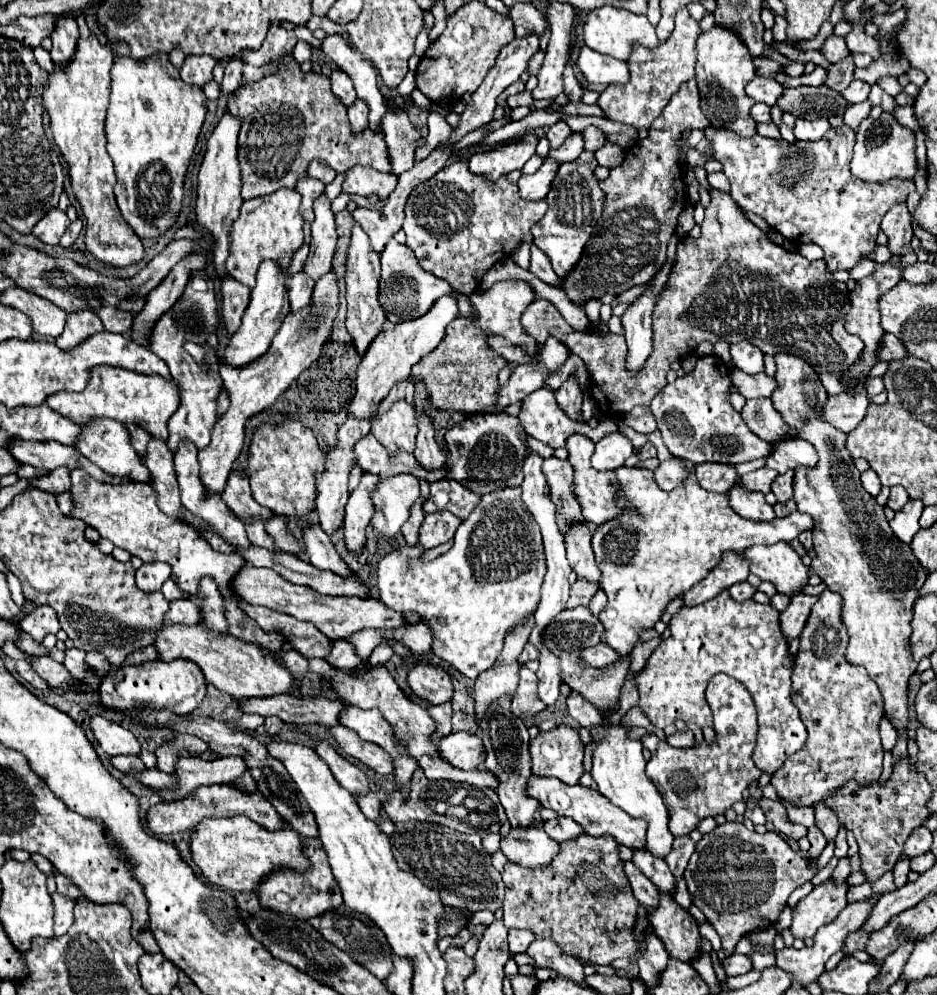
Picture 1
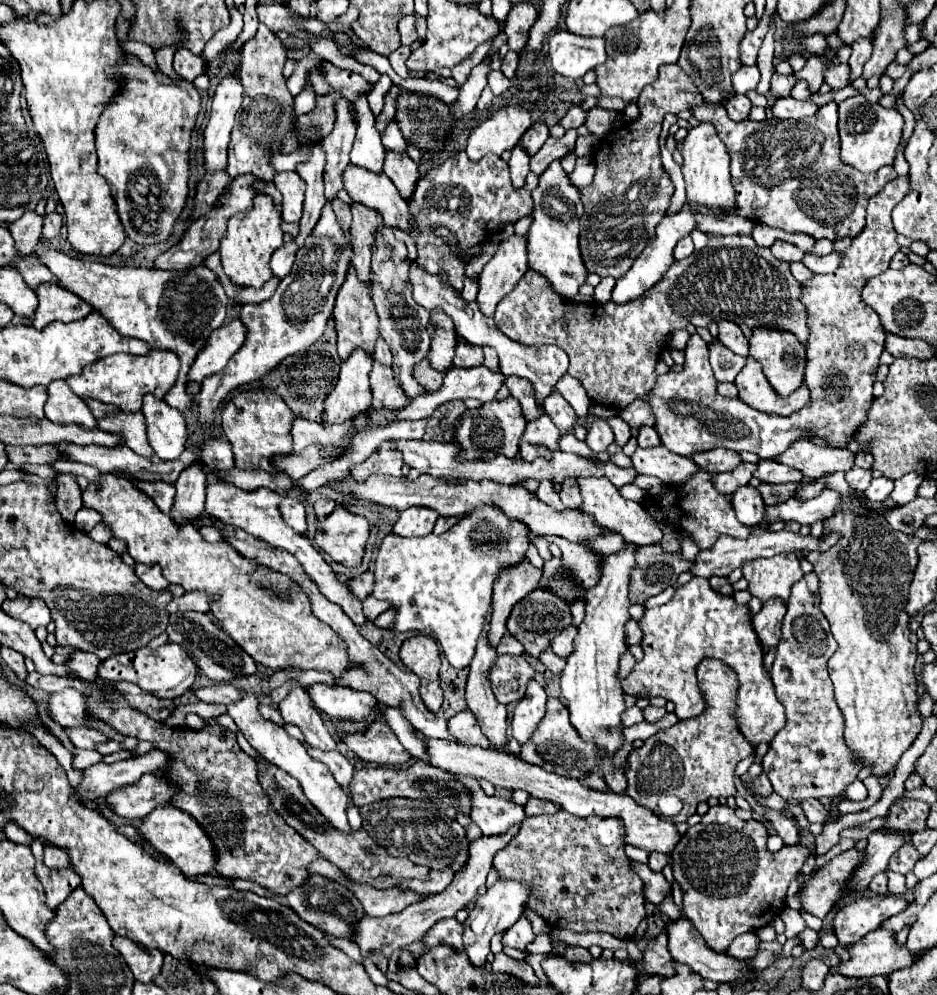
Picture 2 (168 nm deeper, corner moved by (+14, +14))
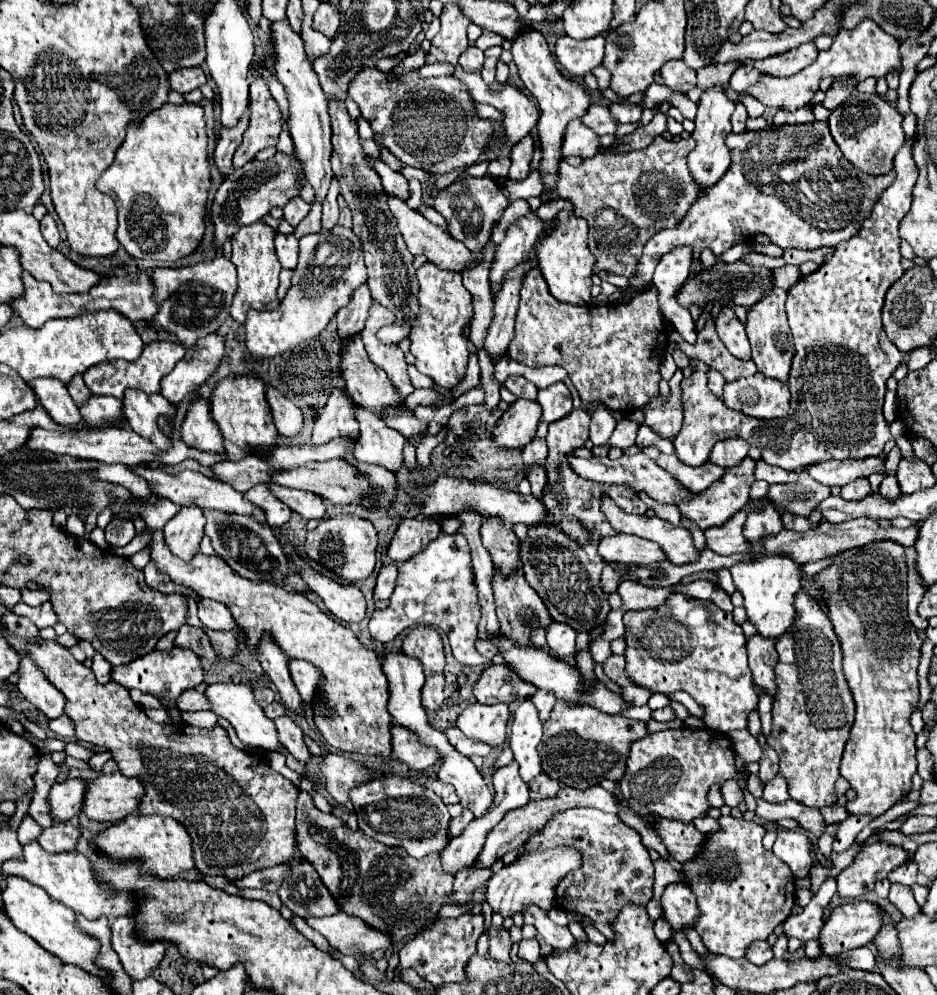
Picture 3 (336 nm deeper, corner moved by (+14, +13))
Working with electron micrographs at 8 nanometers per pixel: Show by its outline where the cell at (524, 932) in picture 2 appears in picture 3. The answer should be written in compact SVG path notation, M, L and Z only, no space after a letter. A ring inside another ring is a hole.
M530 938L530 940L522 940L522 942L520 942L520 948L518 948L518 956L534 964L534 962L540 958L538 940L536 940L536 938Z

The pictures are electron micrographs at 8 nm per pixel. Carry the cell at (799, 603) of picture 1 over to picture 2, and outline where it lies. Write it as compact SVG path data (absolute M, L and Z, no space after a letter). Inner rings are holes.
M776 599L768 601L754 617L752 617L752 627L756 629L756 635L760 637L760 645L764 653L772 647L778 645L780 641L780 627L782 627L782 617L786 613L786 605Z

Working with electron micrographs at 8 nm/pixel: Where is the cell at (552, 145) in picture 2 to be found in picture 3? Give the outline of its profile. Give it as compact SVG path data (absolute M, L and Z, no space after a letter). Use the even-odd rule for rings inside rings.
M572 120L566 126L564 140L562 140L562 146L560 146L562 158L566 158L566 156L588 158L588 156L596 154L598 148L600 148L598 134L594 134L592 130L588 130L580 120Z

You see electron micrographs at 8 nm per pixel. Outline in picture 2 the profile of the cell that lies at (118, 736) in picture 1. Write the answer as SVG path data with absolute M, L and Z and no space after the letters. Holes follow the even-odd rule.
M76 689L52 693L48 699L50 717L62 727L86 727L86 699Z

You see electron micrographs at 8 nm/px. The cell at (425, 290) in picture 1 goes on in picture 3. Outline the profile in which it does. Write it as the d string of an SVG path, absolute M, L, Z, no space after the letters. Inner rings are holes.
M556 382L548 388L538 390L538 404L542 406L542 422L554 422L564 418L572 410L572 398L570 390L564 382Z

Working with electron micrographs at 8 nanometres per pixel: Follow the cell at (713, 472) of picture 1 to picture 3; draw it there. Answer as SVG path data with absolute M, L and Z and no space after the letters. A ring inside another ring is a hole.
M738 438L716 442L716 446L710 452L710 462L722 468L738 466L748 456L748 448L750 446L744 446L744 442L740 442Z

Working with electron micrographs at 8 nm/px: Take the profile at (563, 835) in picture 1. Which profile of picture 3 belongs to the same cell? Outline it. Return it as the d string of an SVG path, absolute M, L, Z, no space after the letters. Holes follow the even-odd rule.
M538 774L530 784L530 800L544 800L554 798L560 792L560 784L546 774Z

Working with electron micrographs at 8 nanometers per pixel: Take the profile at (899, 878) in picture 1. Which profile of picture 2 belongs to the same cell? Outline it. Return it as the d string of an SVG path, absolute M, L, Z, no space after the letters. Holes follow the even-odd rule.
M886 871L890 881L888 881L888 889L892 895L902 895L906 893L906 883L904 883L904 875L898 875L898 873L892 873L892 871Z

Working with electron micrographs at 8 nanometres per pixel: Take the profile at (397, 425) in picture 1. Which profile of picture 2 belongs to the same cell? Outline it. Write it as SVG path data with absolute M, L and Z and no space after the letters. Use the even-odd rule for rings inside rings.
M374 361L374 369L370 373L370 385L372 385L372 407L390 407L400 409L408 403L408 397L404 389L400 389L400 383L394 379L394 371L390 365L382 365Z

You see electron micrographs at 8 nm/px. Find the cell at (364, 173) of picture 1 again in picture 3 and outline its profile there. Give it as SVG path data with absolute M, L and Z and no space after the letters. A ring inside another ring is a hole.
M384 194L386 196L386 202L388 202L388 208L390 212L394 214L396 222L398 222L398 228L402 230L402 236L406 240L406 246L408 250L418 256L418 254L424 254L428 258L428 262L436 264L438 268L444 268L444 270L454 270L454 272L462 272L464 268L468 266L474 266L478 260L480 260L480 254L478 252L470 252L462 242L456 242L448 232L440 230L436 224L428 222L420 212L408 208L408 204L392 194Z

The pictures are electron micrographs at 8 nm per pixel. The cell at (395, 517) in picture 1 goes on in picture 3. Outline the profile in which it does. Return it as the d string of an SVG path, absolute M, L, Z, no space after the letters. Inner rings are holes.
M358 410L356 418L360 422L360 438L354 450L354 458L358 462L384 466L386 470L398 474L398 470L404 466L402 448L406 438L398 430L388 428L370 410Z

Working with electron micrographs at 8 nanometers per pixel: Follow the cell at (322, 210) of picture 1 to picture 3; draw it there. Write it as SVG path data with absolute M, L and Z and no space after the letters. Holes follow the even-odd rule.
M274 22L272 24L272 40L274 40L274 50L276 50L276 76L278 80L286 86L288 92L288 100L290 100L290 118L288 118L288 128L290 128L290 136L294 140L296 146L296 156L304 168L304 174L308 178L308 182L312 184L316 196L314 202L322 204L326 194L328 194L328 186L330 186L330 178L332 178L332 168L330 168L330 154L332 154L332 146L330 146L330 116L328 116L328 102L326 96L320 88L318 76L312 70L312 64L308 62L306 54L304 54L304 40L300 38L300 34L296 34L288 22Z

